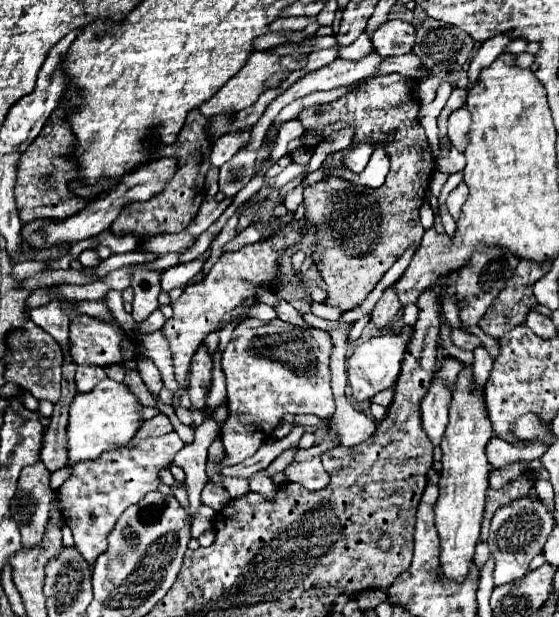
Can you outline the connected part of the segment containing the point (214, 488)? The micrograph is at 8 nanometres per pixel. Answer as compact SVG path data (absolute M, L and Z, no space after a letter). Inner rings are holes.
M212 482L212 484L206 484L206 486L204 486L200 500L202 500L202 504L206 504L206 506L210 506L210 508L220 510L220 508L226 506L226 502L230 502L232 498L230 498L228 490L222 488L222 484Z

